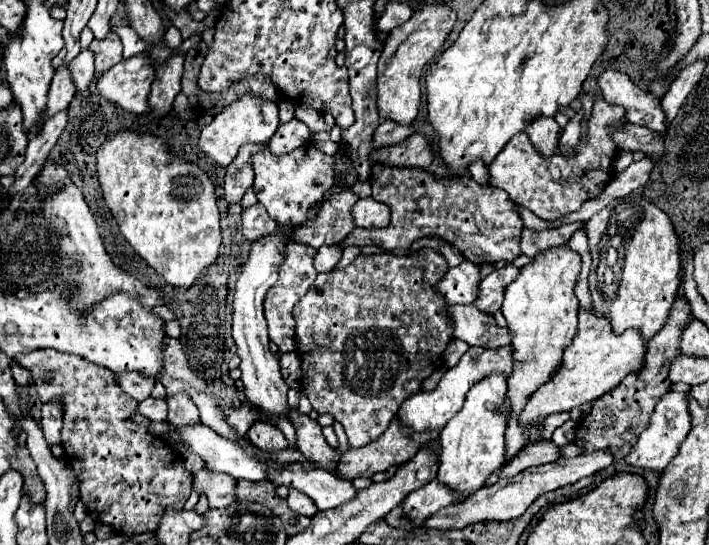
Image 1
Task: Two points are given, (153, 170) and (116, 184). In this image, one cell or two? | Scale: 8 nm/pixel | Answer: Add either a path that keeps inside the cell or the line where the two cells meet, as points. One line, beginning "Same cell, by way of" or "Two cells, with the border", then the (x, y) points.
Same cell, by way of (116, 188)

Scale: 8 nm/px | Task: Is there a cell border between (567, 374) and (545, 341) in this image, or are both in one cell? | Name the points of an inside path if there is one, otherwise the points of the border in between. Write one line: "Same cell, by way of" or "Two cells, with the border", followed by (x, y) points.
Two cells, with the border (533, 394), (544, 383), (551, 380), (555, 372), (561, 367), (564, 351), (567, 349), (567, 346), (570, 346), (571, 340), (578, 334), (578, 319)

